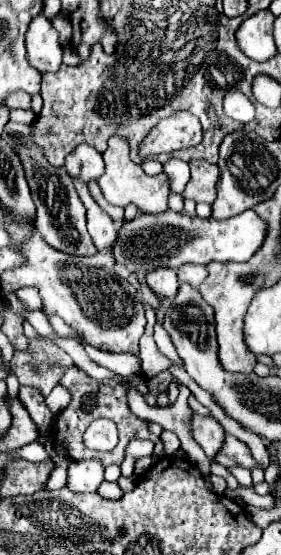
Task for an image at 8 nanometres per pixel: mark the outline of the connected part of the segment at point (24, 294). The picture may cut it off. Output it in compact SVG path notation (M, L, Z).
M22 287L20 291L16 291L16 297L24 301L26 309L40 309L42 307L42 301L40 301L40 295L34 287Z

